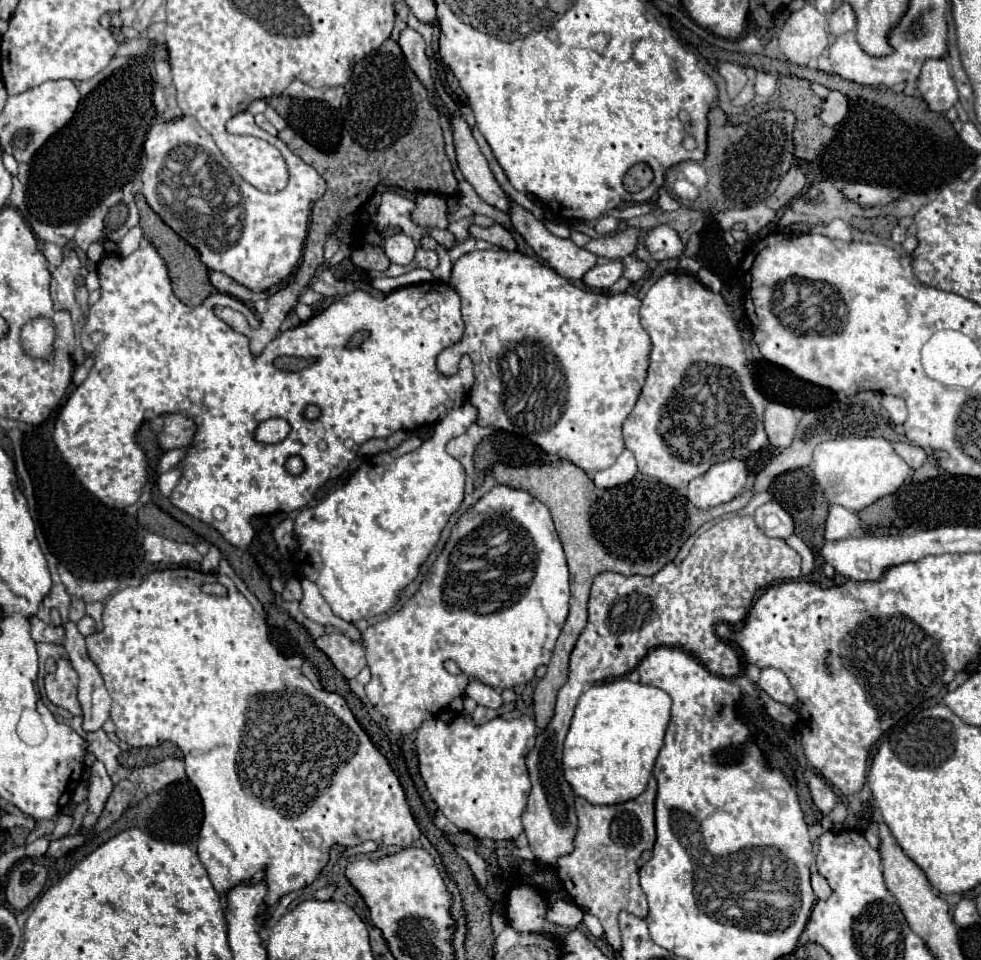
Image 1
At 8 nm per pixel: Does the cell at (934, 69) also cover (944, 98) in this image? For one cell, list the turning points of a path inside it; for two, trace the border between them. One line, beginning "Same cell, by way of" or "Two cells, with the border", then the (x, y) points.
Same cell, by way of (948, 86)

